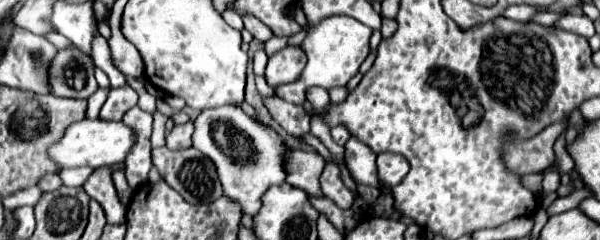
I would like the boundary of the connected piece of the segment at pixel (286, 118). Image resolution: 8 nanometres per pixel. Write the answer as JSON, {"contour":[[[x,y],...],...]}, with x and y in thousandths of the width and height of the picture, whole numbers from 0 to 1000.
{"contour":[[[465,400],[442,408],[442,442],[448,450],[448,467],[458,492],[458,508],[465,508],[465,525],[478,558],[485,558],[485,567],[508,567],[515,550],[515,483],[505,458],[505,442],[482,433],[482,425],[468,417]]]}

